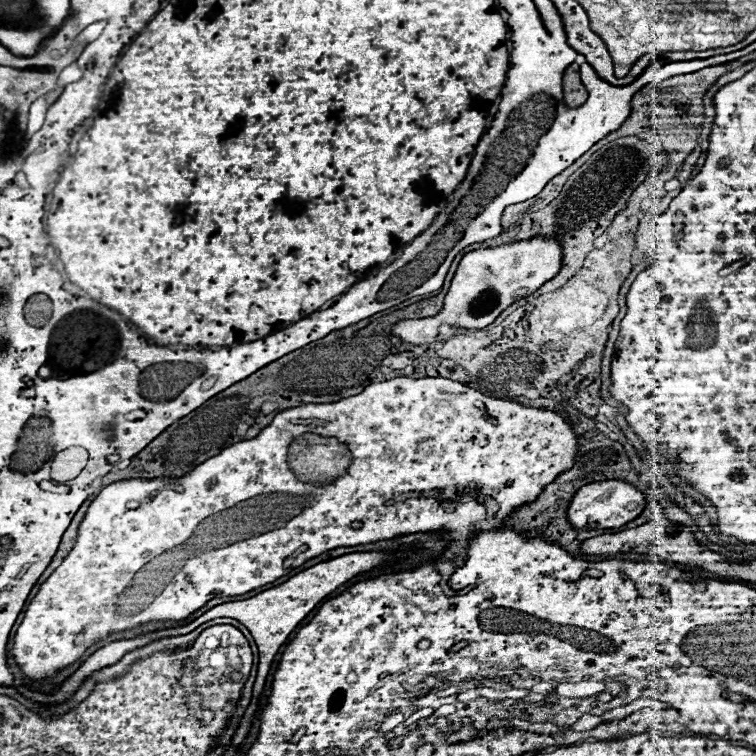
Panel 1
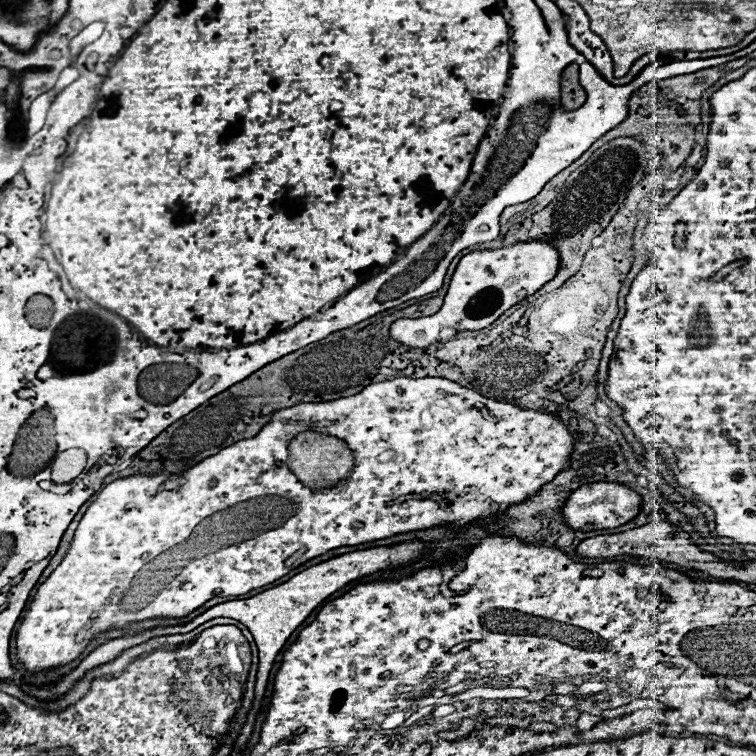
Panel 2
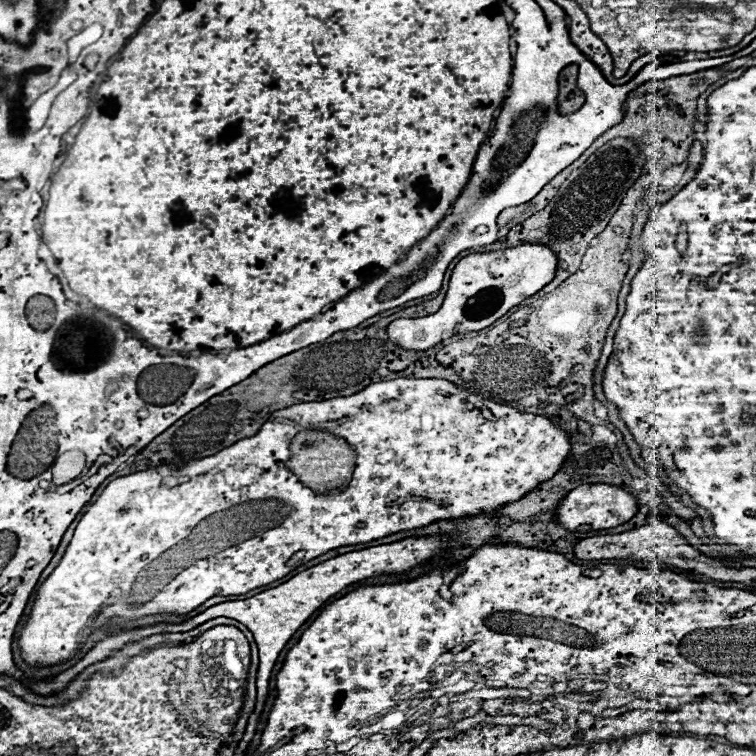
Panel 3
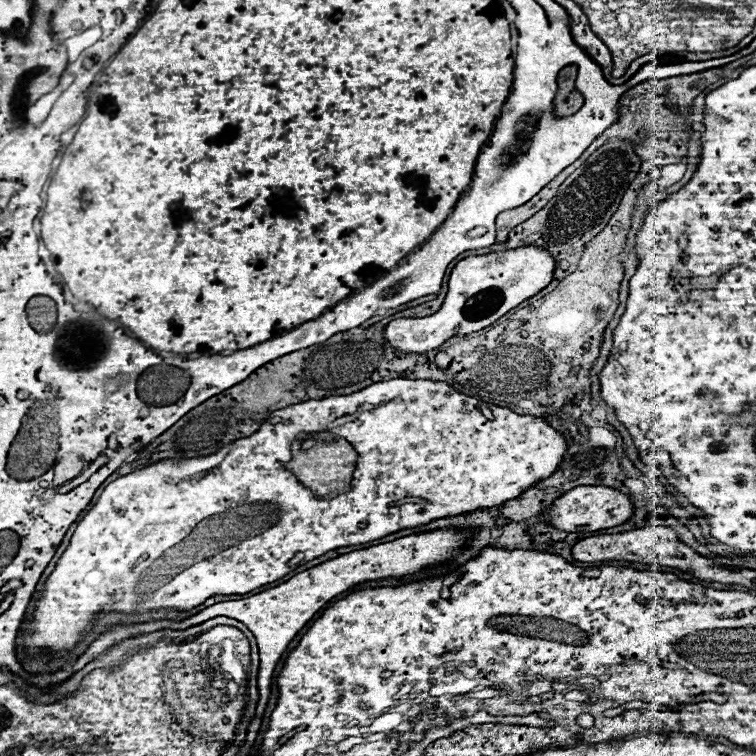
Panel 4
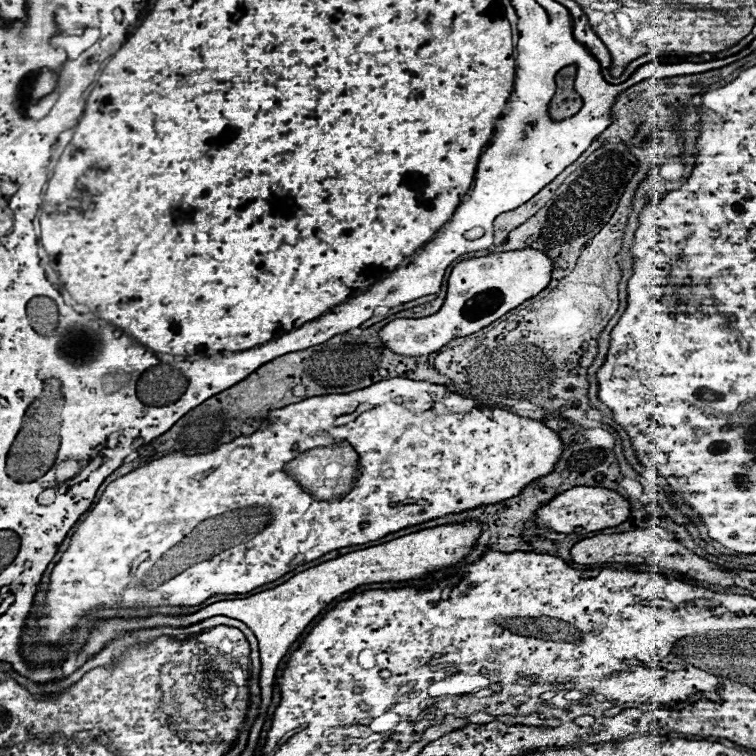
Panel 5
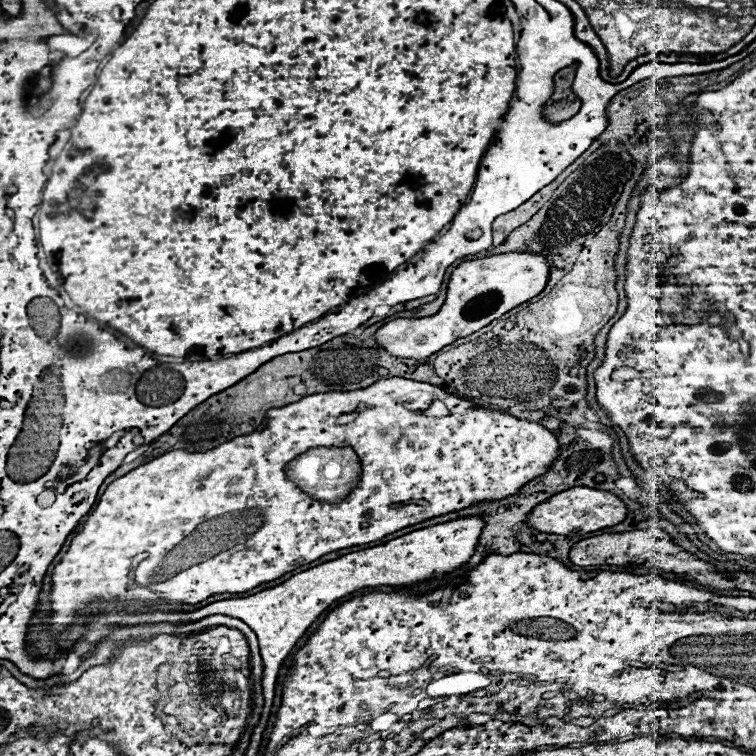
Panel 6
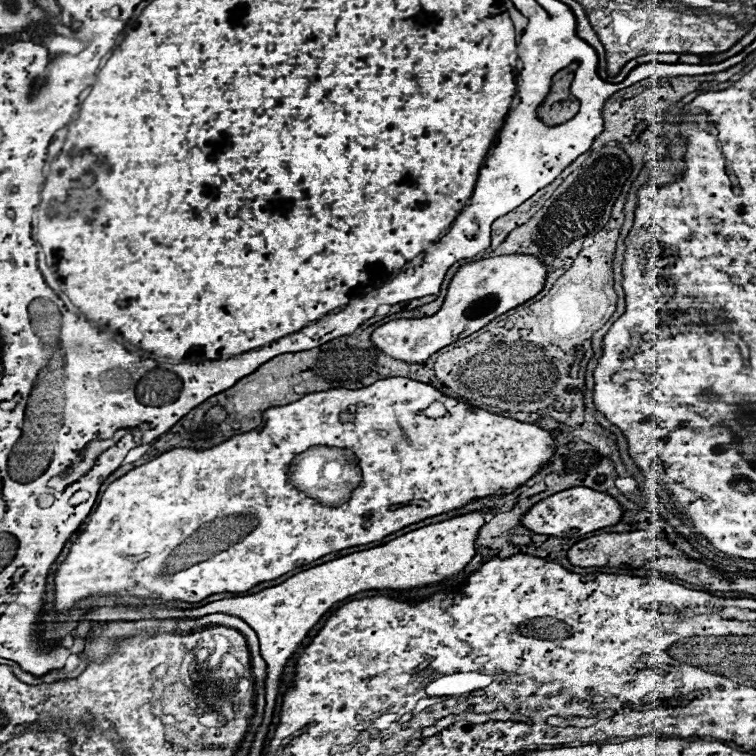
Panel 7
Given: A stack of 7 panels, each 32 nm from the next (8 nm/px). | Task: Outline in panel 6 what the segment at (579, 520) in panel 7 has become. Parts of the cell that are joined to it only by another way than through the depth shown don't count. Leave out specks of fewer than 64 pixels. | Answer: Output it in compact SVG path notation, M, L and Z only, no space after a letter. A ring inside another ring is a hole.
M576 486L576 488L560 492L558 496L552 496L550 500L538 504L538 508L534 508L532 516L526 522L540 532L568 536L572 532L574 534L588 534L588 532L616 526L626 518L626 514L628 514L628 508L616 494L612 494L608 490Z

